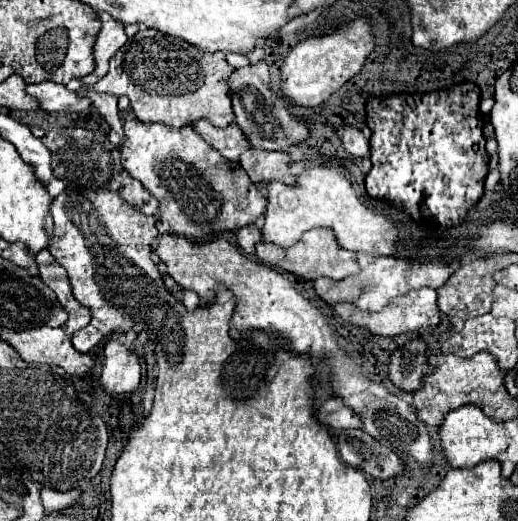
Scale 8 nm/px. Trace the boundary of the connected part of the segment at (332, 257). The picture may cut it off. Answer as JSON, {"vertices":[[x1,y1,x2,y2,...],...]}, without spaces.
{"vertices":[[326,227,312,229,312,231,304,233,302,239,294,247,288,247,288,249,282,249,282,247,276,247,274,243,262,241,256,245,256,255,266,265,272,265,276,269,282,269,282,271,288,271,288,273,294,273,300,277,306,277,310,281,314,281,318,277,330,277,330,279,338,281,338,279,344,279,348,275,356,275,360,271,358,261,356,261,356,253,342,249,338,245,332,229,326,229]]}

